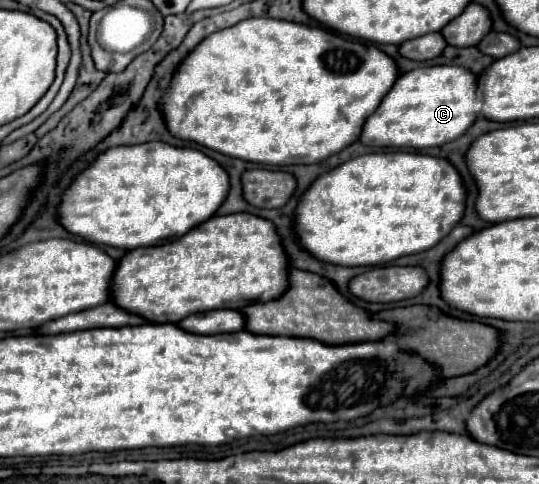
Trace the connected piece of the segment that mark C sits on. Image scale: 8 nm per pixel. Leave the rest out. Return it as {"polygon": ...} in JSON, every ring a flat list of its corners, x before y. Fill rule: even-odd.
{"polygon":[[422,66,402,74,392,90,384,96,378,110,366,120,360,140,366,146,386,146,386,148,430,148,440,146,462,136,478,118,480,108,480,76,464,66]]}

